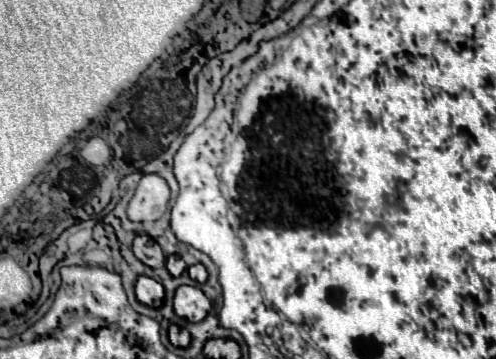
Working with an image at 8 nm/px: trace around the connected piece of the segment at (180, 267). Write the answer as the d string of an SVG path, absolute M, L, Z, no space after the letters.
M169 255L167 261L165 261L165 267L167 267L167 271L169 271L173 277L179 277L179 275L187 269L185 261L183 261L179 255Z

